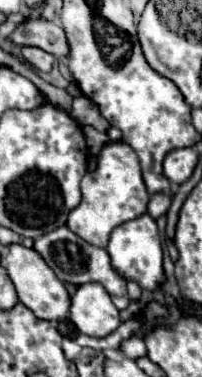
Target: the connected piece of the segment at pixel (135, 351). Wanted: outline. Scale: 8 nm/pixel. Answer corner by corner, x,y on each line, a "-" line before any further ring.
133,335
133,337
125,339
125,341
121,343
119,351
121,351
125,357
129,357
129,359
137,359
137,357
143,357
143,355
147,355
145,341
143,341
141,337
137,337
137,335

